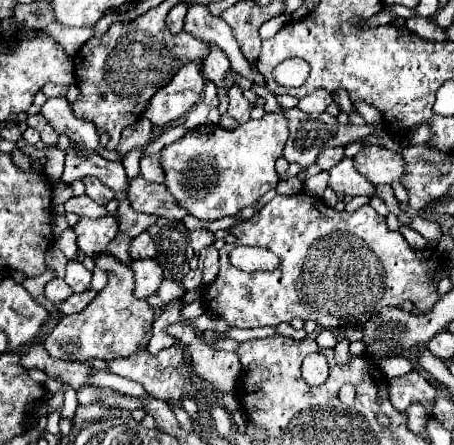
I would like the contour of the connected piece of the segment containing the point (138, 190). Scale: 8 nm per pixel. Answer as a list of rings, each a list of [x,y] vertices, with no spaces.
[[[142,175],[130,181],[128,201],[134,211],[146,215],[170,217],[170,219],[184,219],[186,215],[190,215],[184,207],[176,203],[176,199],[168,193],[164,185],[148,183]]]

